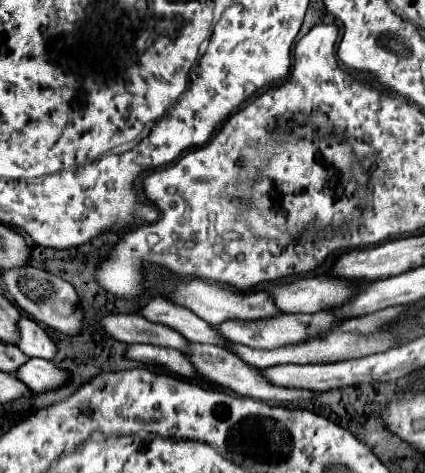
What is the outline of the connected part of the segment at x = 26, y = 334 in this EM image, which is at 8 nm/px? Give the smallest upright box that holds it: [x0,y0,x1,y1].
[19,315,57,359]

